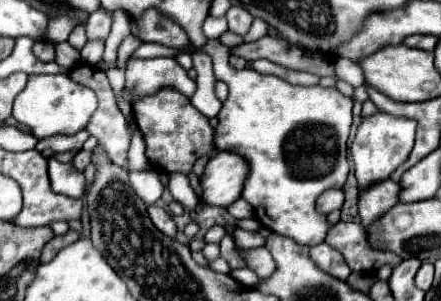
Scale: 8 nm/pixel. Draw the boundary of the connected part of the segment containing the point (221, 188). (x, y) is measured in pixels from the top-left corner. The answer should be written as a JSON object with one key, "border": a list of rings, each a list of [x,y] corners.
{"border":[[[216,151],[200,181],[204,203],[218,207],[232,205],[240,197],[240,189],[244,189],[244,177],[248,177],[248,161],[238,153]]]}

